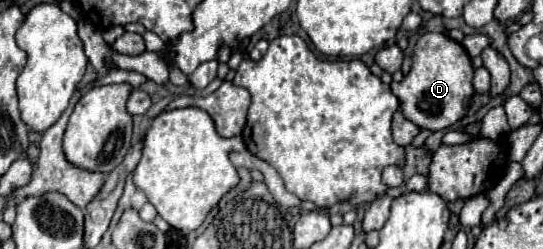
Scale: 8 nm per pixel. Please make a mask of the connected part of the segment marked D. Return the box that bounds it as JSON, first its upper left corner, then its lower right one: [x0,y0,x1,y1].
[391,33,475,131]

